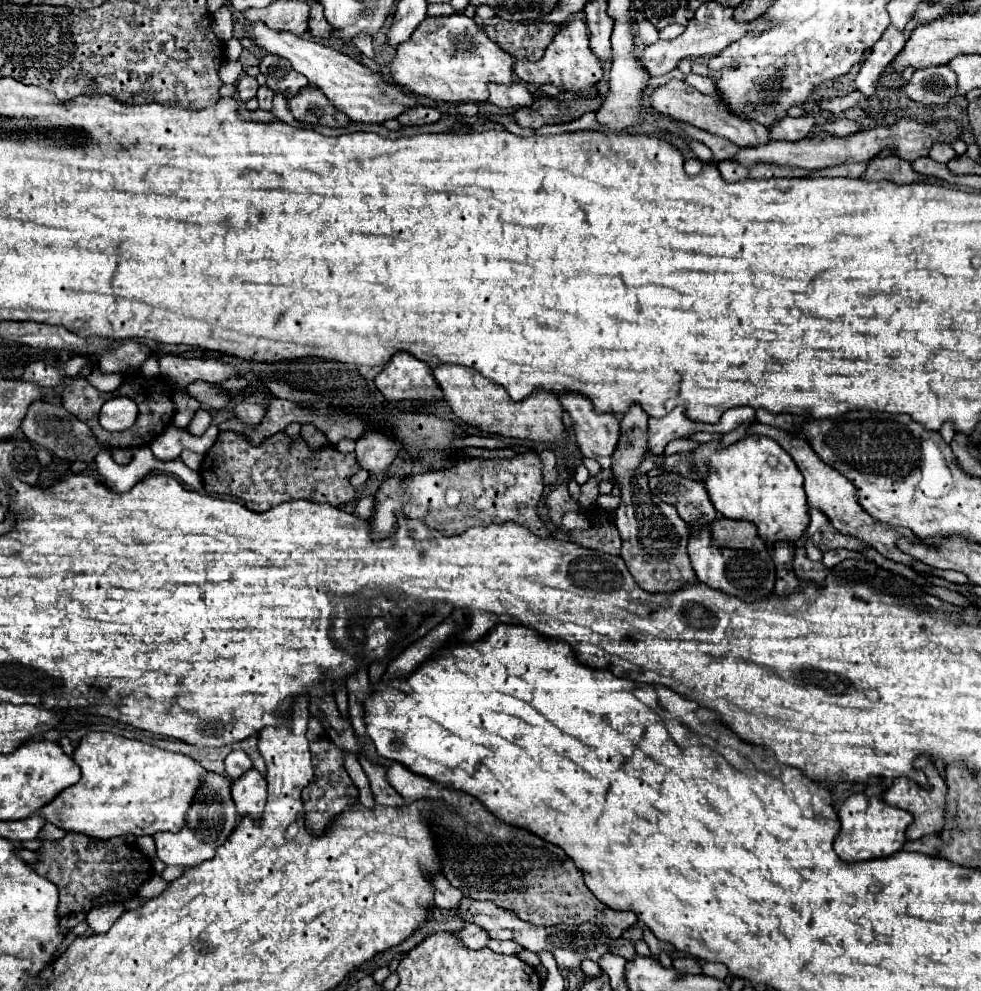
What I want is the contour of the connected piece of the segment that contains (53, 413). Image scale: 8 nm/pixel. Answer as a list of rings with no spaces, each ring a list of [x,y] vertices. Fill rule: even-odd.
[[[34,401],[28,407],[26,417],[22,419],[22,431],[30,441],[46,447],[56,457],[66,459],[66,461],[94,461],[94,457],[100,453],[100,449],[104,449],[104,445],[100,445],[94,439],[90,427],[86,423],[82,423],[76,415],[68,413],[64,407],[50,405],[46,401]]]

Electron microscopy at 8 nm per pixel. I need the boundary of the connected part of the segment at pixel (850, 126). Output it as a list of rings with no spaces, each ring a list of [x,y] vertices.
[[[838,119],[838,121],[830,121],[822,125],[822,131],[832,133],[832,135],[852,135],[856,131],[860,131],[860,123],[850,121],[850,119]]]

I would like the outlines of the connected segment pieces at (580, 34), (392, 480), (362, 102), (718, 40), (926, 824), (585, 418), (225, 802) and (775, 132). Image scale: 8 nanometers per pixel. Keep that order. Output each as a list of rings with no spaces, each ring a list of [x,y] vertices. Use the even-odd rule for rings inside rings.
[[[574,17],[570,23],[560,25],[562,31],[554,37],[554,41],[550,43],[550,47],[546,49],[542,61],[534,63],[534,61],[516,61],[514,73],[526,81],[526,83],[534,83],[534,85],[544,85],[550,83],[562,91],[568,93],[578,93],[584,97],[592,97],[598,95],[598,81],[602,79],[602,63],[594,57],[592,49],[590,49],[590,41],[588,41],[588,31],[584,21],[580,21],[578,17]]]
[[[528,451],[522,455],[516,455],[512,459],[470,459],[460,461],[458,465],[444,469],[444,471],[426,471],[418,475],[410,475],[404,479],[388,475],[380,489],[374,493],[374,509],[376,505],[384,503],[386,499],[396,499],[396,505],[400,509],[400,515],[406,519],[422,519],[424,525],[430,529],[436,529],[444,535],[460,535],[466,531],[466,527],[486,527],[492,523],[516,523],[526,529],[530,529],[534,535],[544,537],[546,525],[538,517],[538,503],[542,499],[544,481],[542,481],[542,461],[536,453]]]
[[[262,23],[246,25],[246,29],[252,33],[252,41],[258,47],[262,47],[268,53],[274,53],[274,55],[280,55],[280,57],[288,59],[298,73],[302,73],[312,85],[322,89],[324,95],[334,103],[334,107],[338,107],[354,123],[382,125],[384,121],[398,119],[408,109],[412,109],[416,105],[422,105],[422,101],[418,97],[412,97],[412,95],[404,93],[400,87],[386,81],[380,73],[370,71],[360,61],[356,61],[356,59],[352,59],[344,53],[338,53],[338,51],[334,51],[326,45],[314,43],[310,39],[296,37],[292,33],[272,31]]]
[[[708,1],[708,3],[702,3],[698,9],[696,9],[696,15],[694,19],[688,23],[686,31],[672,39],[672,41],[656,41],[652,45],[648,45],[642,53],[640,53],[640,59],[646,67],[646,71],[656,77],[656,75],[666,75],[670,73],[680,59],[688,59],[688,57],[714,57],[718,55],[722,49],[726,49],[730,43],[734,41],[740,41],[746,33],[752,33],[752,35],[760,35],[762,31],[766,31],[766,23],[736,23],[734,21],[734,7],[726,7],[718,1]]]
[[[922,755],[915,760],[914,766],[925,773],[928,779],[927,787],[922,787],[918,785],[918,783],[910,781],[908,777],[898,777],[898,779],[894,779],[892,787],[888,787],[888,789],[884,791],[884,795],[882,795],[882,799],[884,799],[886,803],[890,803],[890,805],[894,805],[894,807],[902,807],[904,811],[910,811],[910,813],[912,813],[914,823],[910,823],[910,827],[908,827],[908,831],[906,831],[908,841],[916,841],[916,839],[920,839],[920,837],[924,837],[924,835],[930,835],[930,833],[936,835],[936,833],[942,829],[944,805],[946,805],[946,784],[939,775],[938,770],[932,768],[935,766],[931,760],[927,756]]]
[[[564,393],[558,399],[574,419],[574,433],[584,457],[596,459],[604,469],[610,469],[620,439],[618,419],[612,413],[596,413],[592,403],[576,393]]]
[[[208,771],[208,775],[204,775],[202,787],[198,787],[198,791],[196,791],[196,797],[212,797],[212,803],[208,803],[208,813],[206,813],[206,809],[200,811],[200,827],[198,827],[198,817],[196,817],[196,833],[192,829],[184,827],[178,833],[156,833],[154,835],[156,849],[158,849],[156,855],[166,865],[180,865],[180,867],[200,865],[202,861],[212,859],[216,855],[216,849],[228,841],[228,837],[232,835],[232,831],[238,825],[238,813],[236,813],[236,807],[232,803],[230,785],[232,783],[228,777]]]
[[[806,113],[802,117],[784,117],[778,123],[774,123],[770,127],[770,139],[780,139],[780,141],[800,141],[804,137],[808,137],[808,133],[812,131],[812,127],[816,125],[814,115]]]

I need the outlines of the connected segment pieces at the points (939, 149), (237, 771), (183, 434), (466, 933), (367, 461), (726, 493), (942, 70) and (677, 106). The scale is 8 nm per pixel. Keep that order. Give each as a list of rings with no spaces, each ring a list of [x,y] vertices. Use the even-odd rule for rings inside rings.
[[[934,143],[930,150],[929,157],[939,163],[947,164],[950,160],[955,158],[957,153],[944,143]]]
[[[232,751],[232,753],[226,757],[224,765],[226,765],[228,777],[230,777],[230,779],[238,779],[238,777],[242,777],[246,771],[250,771],[252,761],[248,759],[248,755],[246,755],[244,751]]]
[[[172,425],[166,431],[162,431],[162,435],[158,435],[154,439],[150,449],[152,449],[154,457],[162,459],[162,461],[178,459],[184,449],[206,455],[206,451],[214,445],[216,437],[218,437],[218,427],[216,425],[210,425],[208,431],[204,435],[200,435],[200,437],[192,435],[188,429],[180,429],[176,425]]]
[[[464,925],[460,931],[454,933],[458,935],[458,939],[462,939],[462,945],[470,949],[482,949],[490,941],[490,937],[484,937],[482,931],[478,931],[478,927],[474,925]]]
[[[370,431],[370,433],[362,435],[356,441],[358,463],[368,473],[382,473],[382,471],[386,471],[388,465],[398,455],[398,451],[400,451],[400,445],[396,441],[392,441],[390,437],[378,433],[378,431]]]
[[[752,435],[752,437],[744,437],[740,441],[736,441],[730,447],[720,447],[718,441],[712,443],[704,443],[700,445],[696,451],[692,451],[692,457],[696,461],[700,459],[708,459],[710,461],[710,475],[704,481],[710,501],[716,507],[716,511],[722,517],[728,519],[744,519],[744,521],[752,521],[758,527],[758,535],[766,541],[766,543],[776,543],[776,541],[798,541],[802,537],[802,533],[806,531],[808,523],[810,523],[810,513],[808,513],[808,503],[806,503],[806,495],[804,495],[804,477],[798,471],[796,463],[792,461],[792,457],[778,445],[774,443],[770,437],[764,435]]]
[[[948,65],[914,71],[908,85],[900,87],[912,101],[922,105],[944,105],[956,95],[956,73]]]
[[[670,81],[662,87],[658,87],[652,95],[652,107],[662,113],[662,115],[670,115],[674,119],[680,119],[684,123],[690,123],[698,129],[704,129],[712,135],[720,135],[720,137],[726,137],[730,139],[732,143],[736,145],[744,145],[744,147],[758,147],[760,143],[766,143],[770,141],[768,139],[768,129],[762,127],[760,123],[754,123],[754,121],[746,121],[734,113],[730,113],[726,109],[726,105],[722,103],[720,97],[710,97],[710,95],[702,95],[700,91],[696,91],[694,87],[690,87],[688,83],[684,81]]]

